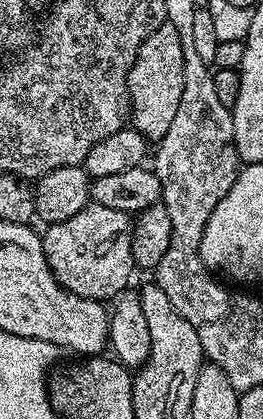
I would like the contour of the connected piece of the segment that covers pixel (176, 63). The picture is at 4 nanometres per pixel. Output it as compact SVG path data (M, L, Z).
M164 23L157 27L141 43L141 47L135 56L133 67L127 76L127 100L129 102L129 125L136 129L148 142L157 143L169 131L174 117L177 115L177 106L181 103L181 87L185 87L185 67L183 60L185 55L181 52L181 35L177 35L177 27Z

